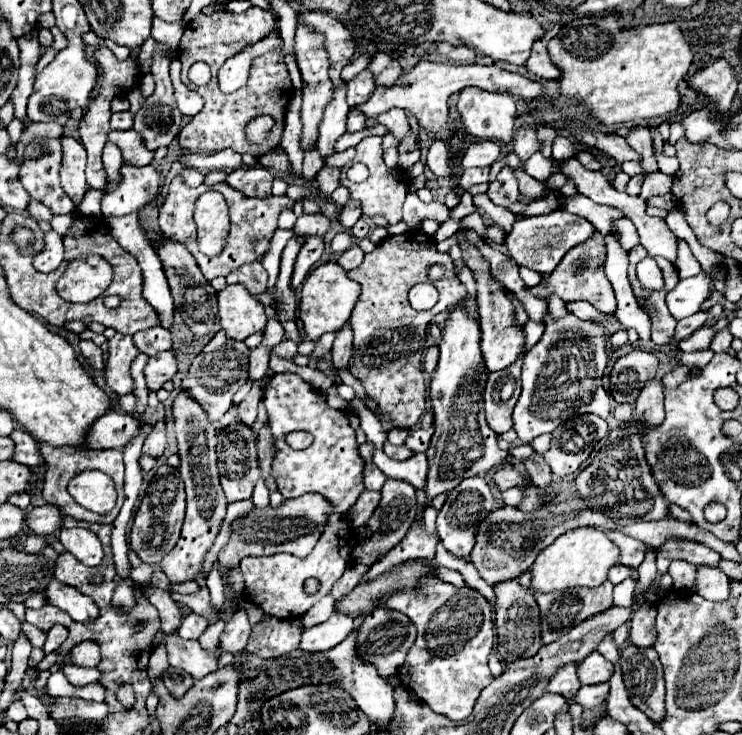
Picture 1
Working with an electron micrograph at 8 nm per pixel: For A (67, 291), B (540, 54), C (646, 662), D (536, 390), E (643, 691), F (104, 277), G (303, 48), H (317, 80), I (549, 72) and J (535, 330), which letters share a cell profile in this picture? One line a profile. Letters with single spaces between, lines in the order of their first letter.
A F
B I
C E
D
G H
J

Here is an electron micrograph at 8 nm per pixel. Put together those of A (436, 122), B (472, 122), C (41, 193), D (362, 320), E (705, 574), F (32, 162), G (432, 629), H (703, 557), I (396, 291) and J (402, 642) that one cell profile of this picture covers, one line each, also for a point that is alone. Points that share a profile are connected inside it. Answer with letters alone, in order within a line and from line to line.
A
B
C F
D I
E
G
H
J

